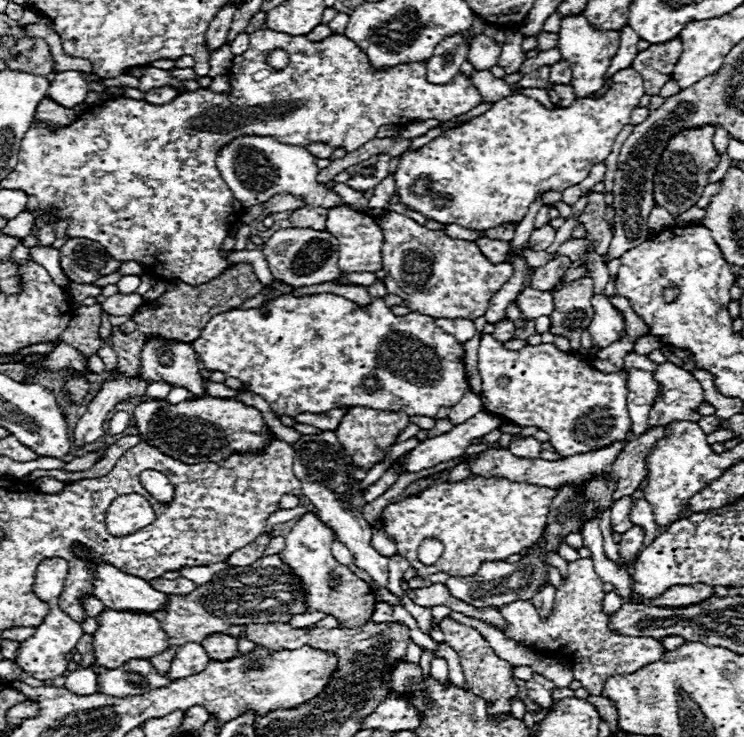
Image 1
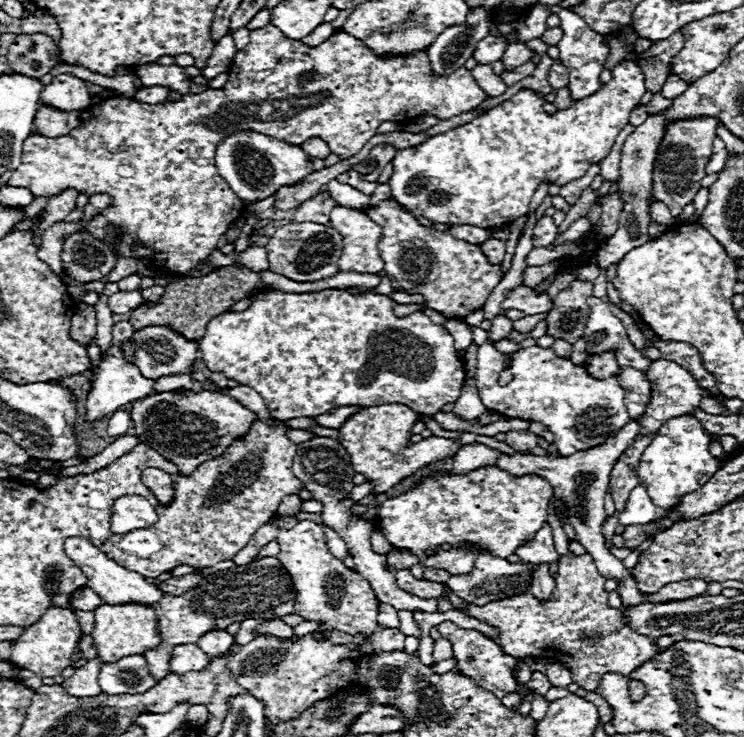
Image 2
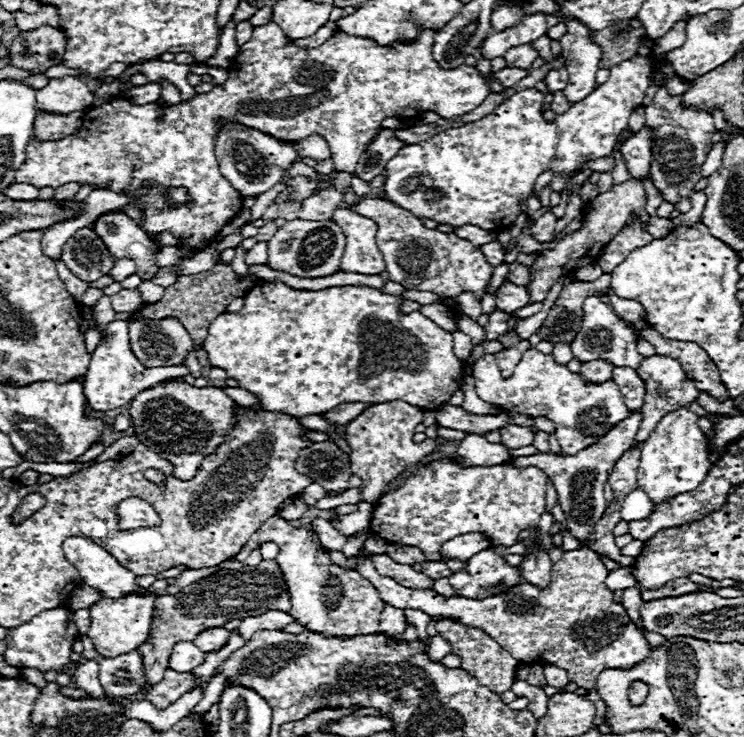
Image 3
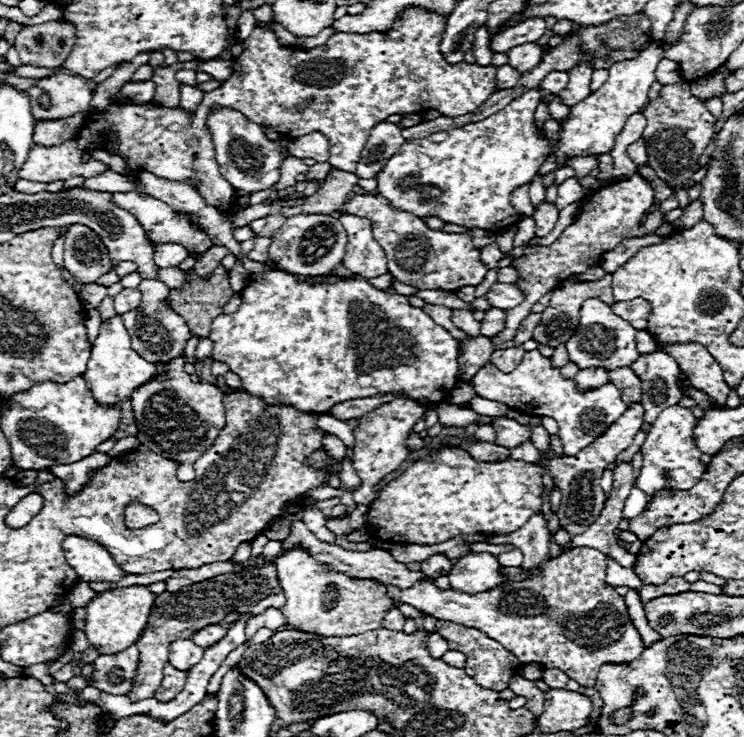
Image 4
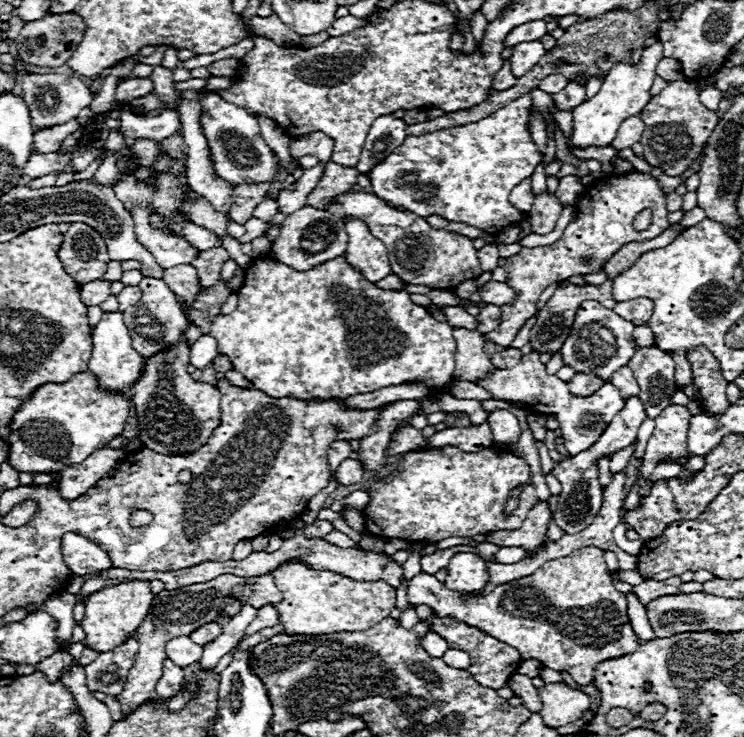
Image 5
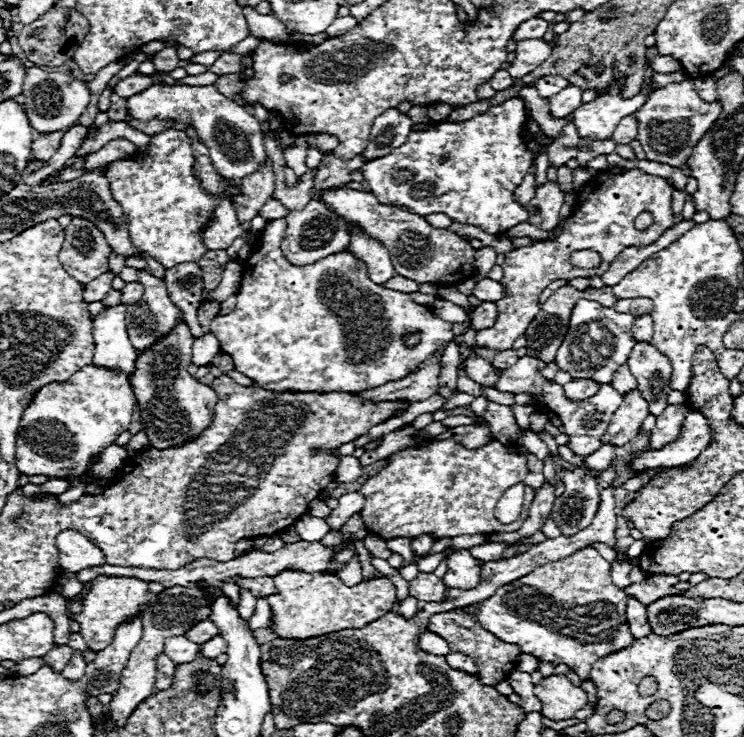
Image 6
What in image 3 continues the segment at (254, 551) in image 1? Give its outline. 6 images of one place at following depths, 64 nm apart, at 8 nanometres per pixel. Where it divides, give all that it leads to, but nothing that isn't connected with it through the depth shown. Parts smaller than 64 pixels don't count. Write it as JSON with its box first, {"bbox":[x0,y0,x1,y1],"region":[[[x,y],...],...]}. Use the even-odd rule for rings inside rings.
{"bbox":[234,516,386,636],"region":[[[273,516],[254,533],[234,559],[243,562],[253,549],[268,541],[280,546],[278,566],[288,586],[292,602],[288,614],[294,616],[294,622],[306,626],[306,630],[310,632],[318,632],[324,636],[358,636],[374,634],[380,630],[380,614],[386,604],[384,600],[380,600],[378,590],[358,572],[350,572],[332,564],[328,560],[328,554],[320,550],[320,542],[312,534],[312,530],[308,530],[308,526],[294,528],[284,518]]]}

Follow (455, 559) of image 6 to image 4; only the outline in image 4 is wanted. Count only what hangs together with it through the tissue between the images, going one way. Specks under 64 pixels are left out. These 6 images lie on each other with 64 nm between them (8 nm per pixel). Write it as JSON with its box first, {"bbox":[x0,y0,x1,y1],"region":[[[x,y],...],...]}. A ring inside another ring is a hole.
{"bbox":[448,552,506,594],"region":[[[472,552],[462,558],[456,558],[448,574],[450,588],[466,594],[478,594],[488,592],[496,586],[504,586],[506,582],[500,578],[498,568],[500,564],[496,556],[488,552]]]}

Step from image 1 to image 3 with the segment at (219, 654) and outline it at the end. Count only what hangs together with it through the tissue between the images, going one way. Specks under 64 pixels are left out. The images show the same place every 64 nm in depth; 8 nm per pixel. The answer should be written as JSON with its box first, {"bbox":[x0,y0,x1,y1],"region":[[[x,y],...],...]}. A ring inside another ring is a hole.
{"bbox":[192,626,230,652],"region":[[[220,626],[220,628],[212,628],[212,630],[204,630],[204,634],[198,634],[192,642],[196,642],[196,646],[200,646],[200,650],[204,652],[214,652],[220,650],[230,638],[230,632]]]}

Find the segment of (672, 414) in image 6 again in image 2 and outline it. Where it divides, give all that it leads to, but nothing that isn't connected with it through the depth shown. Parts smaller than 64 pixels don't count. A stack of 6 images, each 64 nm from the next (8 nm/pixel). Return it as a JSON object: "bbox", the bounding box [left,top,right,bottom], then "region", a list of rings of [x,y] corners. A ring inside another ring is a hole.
{"bbox":[638,414,724,510],"region":[[[684,414],[680,418],[670,418],[668,422],[664,422],[664,426],[660,426],[656,436],[644,450],[638,466],[640,486],[646,488],[654,506],[670,510],[684,494],[698,490],[714,476],[714,472],[724,464],[724,458],[714,458],[708,452],[708,444],[710,438],[704,434],[700,420],[694,416]]]}

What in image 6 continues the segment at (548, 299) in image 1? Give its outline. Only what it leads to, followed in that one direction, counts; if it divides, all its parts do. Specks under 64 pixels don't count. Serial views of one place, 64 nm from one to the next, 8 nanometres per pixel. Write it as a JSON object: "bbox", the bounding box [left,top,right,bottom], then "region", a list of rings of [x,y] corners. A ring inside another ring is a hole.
{"bbox":[472,278,504,302],"region":[[[484,278],[484,280],[476,282],[476,286],[472,290],[472,296],[476,296],[482,302],[496,302],[496,300],[500,300],[504,296],[504,288],[502,288],[500,282]]]}

